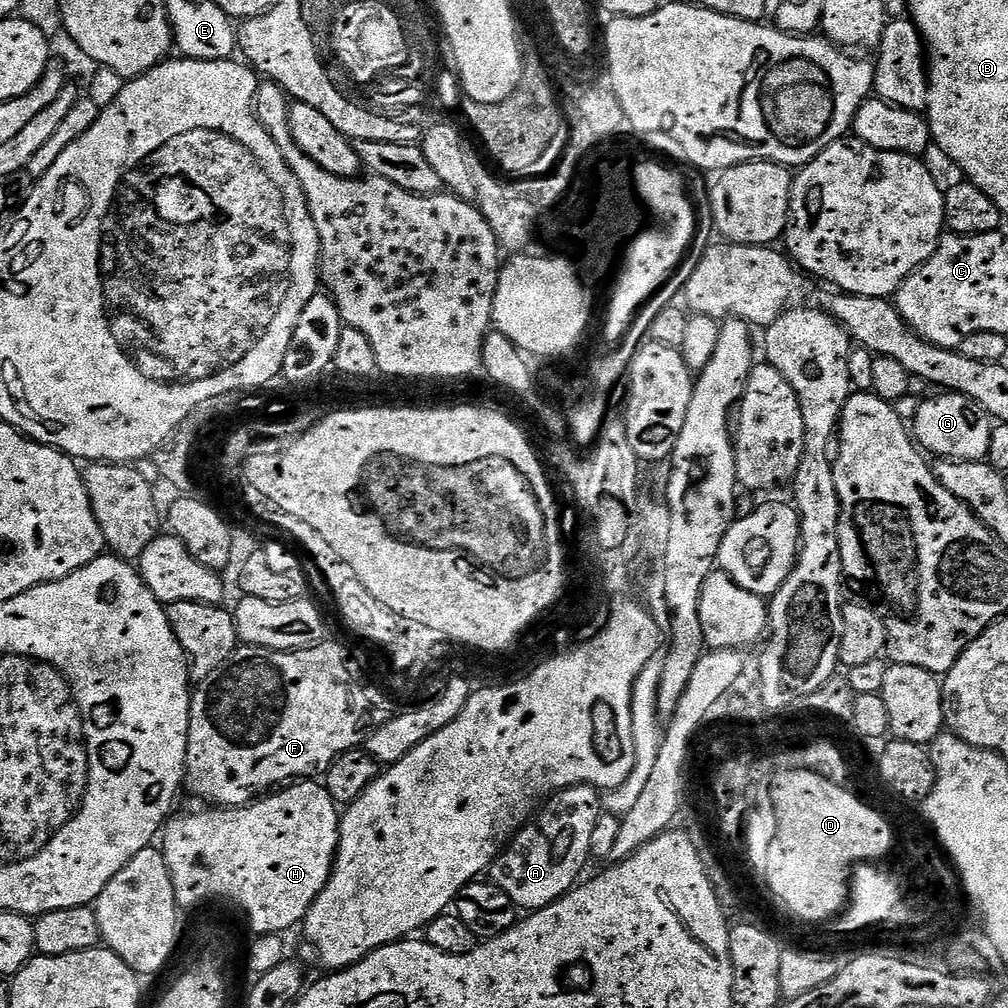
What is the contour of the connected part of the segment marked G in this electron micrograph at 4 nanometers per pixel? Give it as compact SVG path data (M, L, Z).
M944 392L936 394L933 400L925 399L916 412L916 428L914 424L914 439L925 453L933 452L933 457L945 460L984 460L990 450L990 440L994 421L978 402L966 398L961 392Z

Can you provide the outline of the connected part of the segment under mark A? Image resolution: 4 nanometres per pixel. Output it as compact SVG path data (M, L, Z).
M579 784L556 793L496 857L490 869L491 883L506 890L520 910L545 908L562 899L576 887L584 863L589 863L592 855L590 838L594 834L594 822L598 822L601 815L601 793L589 784Z

